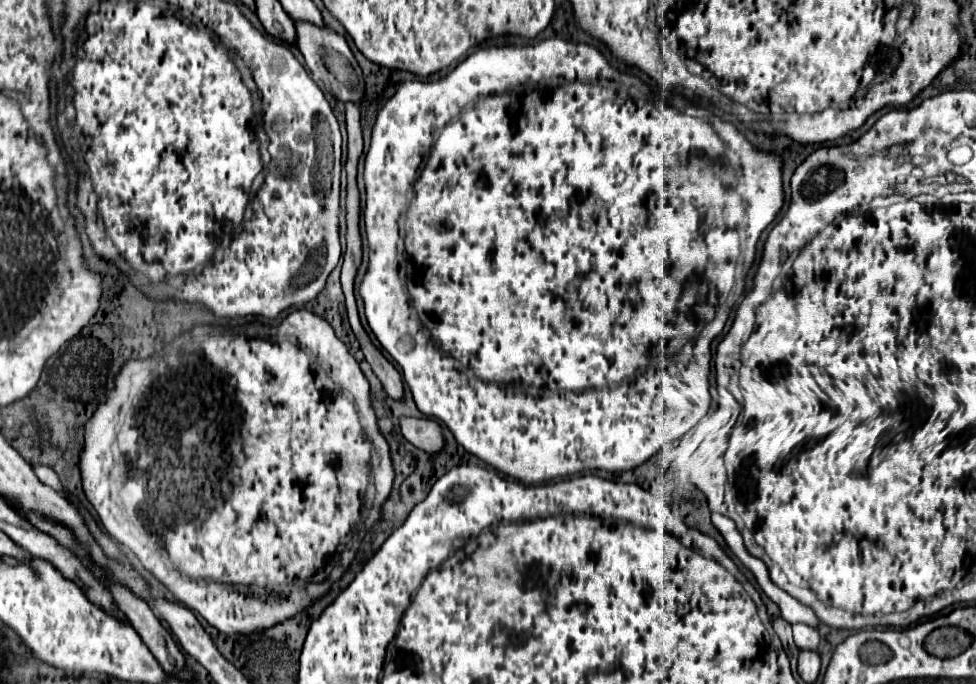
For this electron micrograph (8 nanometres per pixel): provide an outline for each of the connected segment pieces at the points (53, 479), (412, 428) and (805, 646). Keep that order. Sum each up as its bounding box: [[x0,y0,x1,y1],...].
[[35,466,63,492],[401,418,445,454],[793,624,819,650]]

